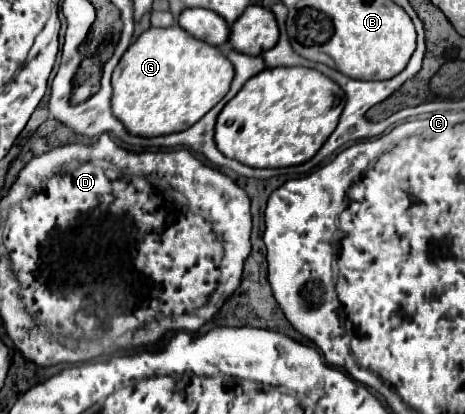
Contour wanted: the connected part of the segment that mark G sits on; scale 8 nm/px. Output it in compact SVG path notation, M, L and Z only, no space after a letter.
M179 26L149 28L129 46L129 50L123 54L123 58L113 70L111 110L113 116L121 120L127 132L133 136L153 138L153 136L175 134L199 122L229 92L231 80L233 80L231 62L227 60L225 52L219 50L217 46L193 38Z

